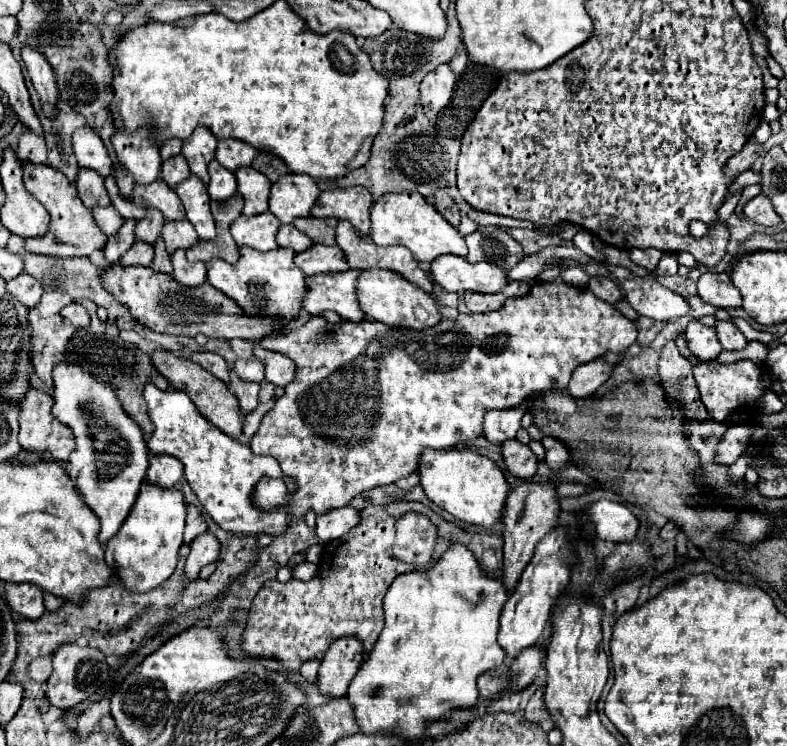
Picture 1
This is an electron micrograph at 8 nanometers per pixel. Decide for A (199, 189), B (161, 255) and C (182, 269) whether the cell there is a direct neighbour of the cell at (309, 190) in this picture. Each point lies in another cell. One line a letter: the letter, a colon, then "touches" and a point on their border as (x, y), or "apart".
A: apart
B: apart
C: apart

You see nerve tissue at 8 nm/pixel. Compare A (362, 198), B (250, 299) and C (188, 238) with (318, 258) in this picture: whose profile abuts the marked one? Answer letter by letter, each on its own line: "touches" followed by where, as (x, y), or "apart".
A: apart
B: touches (298, 266)
C: apart

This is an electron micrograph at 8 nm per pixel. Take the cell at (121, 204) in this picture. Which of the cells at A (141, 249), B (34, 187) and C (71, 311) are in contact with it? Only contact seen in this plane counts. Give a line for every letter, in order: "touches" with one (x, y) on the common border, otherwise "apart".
A: apart
B: apart
C: apart

